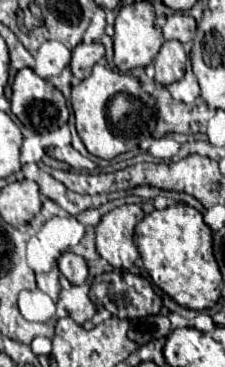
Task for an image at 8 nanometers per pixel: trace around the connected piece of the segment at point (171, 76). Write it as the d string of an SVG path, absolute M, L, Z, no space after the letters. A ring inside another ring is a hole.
M164 41L160 53L154 59L156 77L154 81L160 85L170 85L184 77L184 65L186 65L186 51L180 41Z

